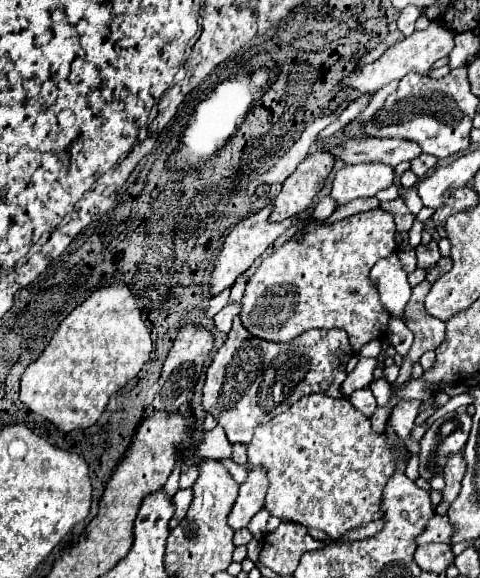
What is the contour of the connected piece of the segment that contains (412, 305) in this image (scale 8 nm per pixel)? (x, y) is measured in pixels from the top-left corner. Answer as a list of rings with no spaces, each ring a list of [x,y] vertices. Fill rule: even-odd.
[[[423,280],[421,284],[417,284],[413,288],[413,296],[411,296],[409,304],[405,306],[405,324],[413,332],[415,340],[413,340],[407,360],[401,366],[399,378],[393,384],[403,384],[405,380],[409,380],[411,364],[417,362],[423,352],[435,350],[445,340],[445,322],[429,316],[429,312],[425,310],[425,304],[423,304],[429,290],[431,290],[431,284],[427,280]]]

